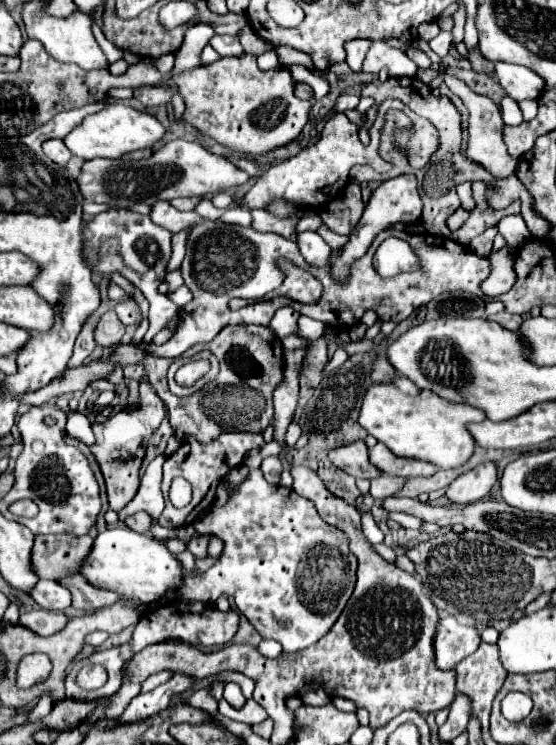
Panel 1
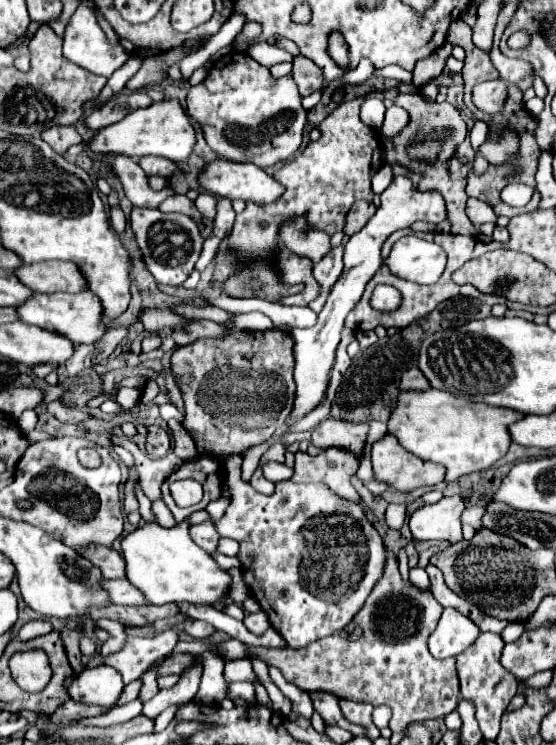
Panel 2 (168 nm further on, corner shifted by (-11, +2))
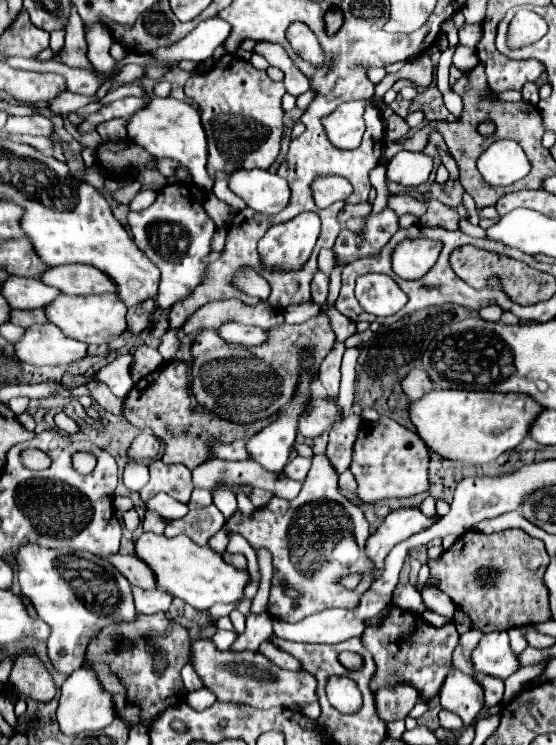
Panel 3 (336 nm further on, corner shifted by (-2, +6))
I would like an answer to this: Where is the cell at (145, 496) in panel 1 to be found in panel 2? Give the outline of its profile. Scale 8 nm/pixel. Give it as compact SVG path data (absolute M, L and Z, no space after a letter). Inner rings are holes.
M162 500L152 502L152 510L156 516L156 521L160 526L171 528L176 525L172 513Z

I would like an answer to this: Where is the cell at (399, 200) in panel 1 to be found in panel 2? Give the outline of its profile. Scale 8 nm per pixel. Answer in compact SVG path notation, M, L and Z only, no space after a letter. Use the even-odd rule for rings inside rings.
M396 176L392 180L392 184L380 194L380 200L382 202L380 202L378 212L344 246L344 272L338 278L336 286L332 288L324 310L318 314L316 326L306 328L306 330L292 330L294 358L296 358L294 380L296 380L298 390L296 390L294 408L292 408L286 424L292 424L292 422L304 418L308 412L312 412L316 406L322 404L322 400L326 396L328 380L330 380L330 370L334 366L334 354L336 354L336 346L340 342L340 332L344 328L344 318L356 306L356 302L362 298L362 292L364 292L364 286L368 284L368 280L382 266L380 250L382 250L382 244L386 242L386 238L400 228L408 228L416 220L426 220L432 224L446 220L446 204L442 202L442 196L438 192L414 190L412 180L408 176Z

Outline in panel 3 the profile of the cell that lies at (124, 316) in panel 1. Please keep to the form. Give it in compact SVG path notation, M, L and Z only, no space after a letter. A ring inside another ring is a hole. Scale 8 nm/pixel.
M223 322L219 328L215 328L215 332L229 344L243 344L243 346L255 346L261 344L265 338L265 330L261 328L253 328L253 326L245 326L239 322Z

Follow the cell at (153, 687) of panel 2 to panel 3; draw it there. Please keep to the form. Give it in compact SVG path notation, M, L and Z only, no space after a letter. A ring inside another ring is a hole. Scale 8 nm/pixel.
M217 630L215 634L213 634L213 638L209 638L213 644L215 644L215 648L217 650L227 650L231 644L233 644L233 640L237 638L237 634L235 632L227 632L227 630Z

